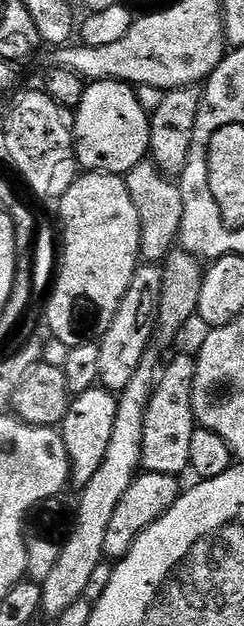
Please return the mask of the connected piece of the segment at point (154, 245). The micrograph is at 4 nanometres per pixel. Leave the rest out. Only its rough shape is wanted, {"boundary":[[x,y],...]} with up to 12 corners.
{"boundary":[[149,159],[124,174],[139,211],[141,256],[164,262],[179,241],[178,182]]}

